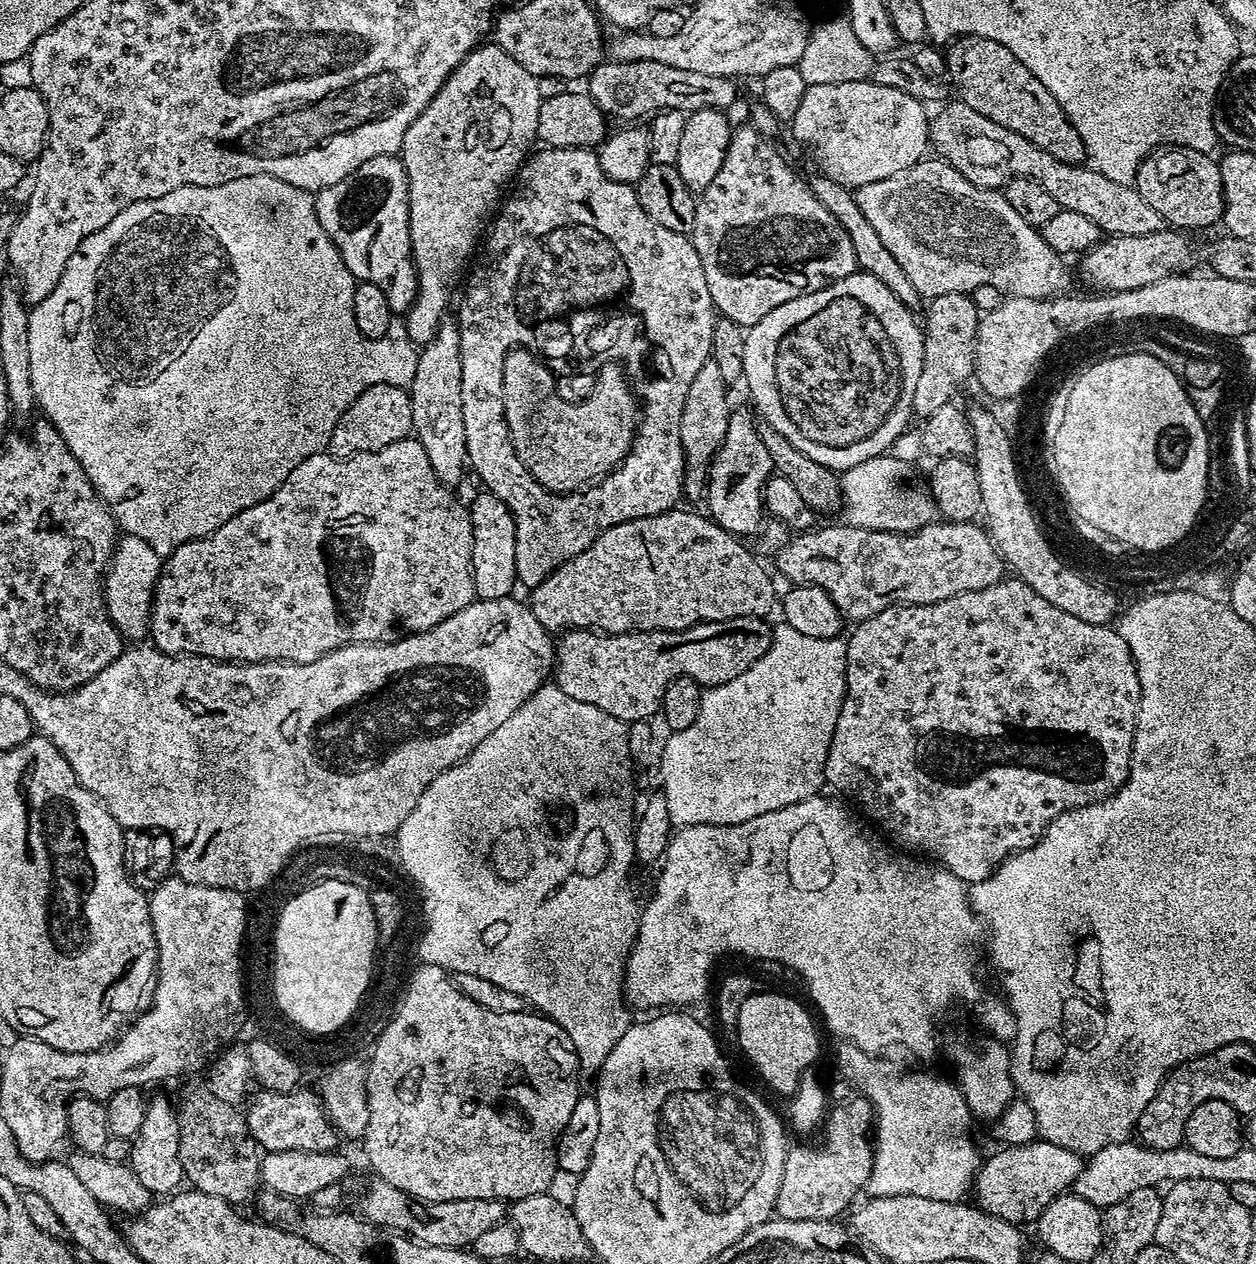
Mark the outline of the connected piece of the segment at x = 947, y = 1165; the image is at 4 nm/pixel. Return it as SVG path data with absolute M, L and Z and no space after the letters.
M847 1042L837 1045L837 1070L868 1101L874 1117L874 1151L868 1169L867 1195L963 1201L976 1179L978 1159L968 1133L970 1113L955 1083L947 1084L924 1072L903 1072L887 1064L887 1059L873 1058Z

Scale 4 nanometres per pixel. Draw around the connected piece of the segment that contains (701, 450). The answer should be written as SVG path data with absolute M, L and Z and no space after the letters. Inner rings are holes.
M708 359L698 370L697 377L690 384L689 393L686 394L686 403L682 414L682 446L684 452L684 491L688 497L696 497L703 493L708 467L717 450L720 448L722 438L725 437L726 427L732 406L728 404L726 396L728 385L722 374L719 373L718 364Z

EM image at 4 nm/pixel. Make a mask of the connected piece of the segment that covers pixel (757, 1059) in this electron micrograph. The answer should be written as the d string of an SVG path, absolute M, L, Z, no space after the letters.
M758 990L753 996L746 998L746 1002L742 1002L742 1010L738 1010L734 1035L740 1043L741 1050L744 1051L745 1058L752 1063L753 1070L774 1091L781 1092L784 1098L792 1095L798 1086L801 1072L811 1069L820 1056L820 1036L816 1033L817 1021L813 1013L809 1012L792 996L783 996L780 992L764 992L764 990Z

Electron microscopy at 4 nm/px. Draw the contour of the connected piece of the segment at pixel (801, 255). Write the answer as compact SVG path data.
M737 127L730 138L726 158L722 158L722 170L718 170L718 174L714 174L714 182L710 182L710 186L706 186L706 190L696 196L694 230L690 234L690 239L694 250L698 250L698 258L702 258L702 270L706 270L706 286L710 286L713 309L723 319L733 320L741 326L757 324L762 318L771 316L774 309L780 308L786 302L799 300L811 292L825 291L828 285L843 282L858 268L854 254L854 242L850 242L850 234L846 234L846 230L840 225L838 218L834 218L834 214L830 214L830 210L826 210L826 206L822 206L822 202L818 202L818 198L812 192L811 183L807 179L803 180L802 177L796 176L795 170L784 161L783 154L772 144L774 143L771 139L765 138L754 127Z

